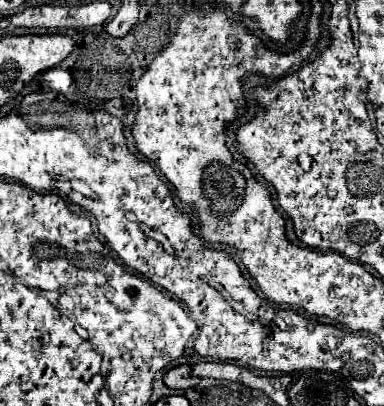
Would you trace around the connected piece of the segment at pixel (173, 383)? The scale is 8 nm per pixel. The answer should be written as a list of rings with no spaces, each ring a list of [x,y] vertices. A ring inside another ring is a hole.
[[[187,364],[185,366],[175,366],[175,368],[165,372],[163,382],[173,390],[187,390],[187,388],[191,388],[199,382],[199,378],[189,374],[189,370],[191,370],[191,366],[187,366]]]

